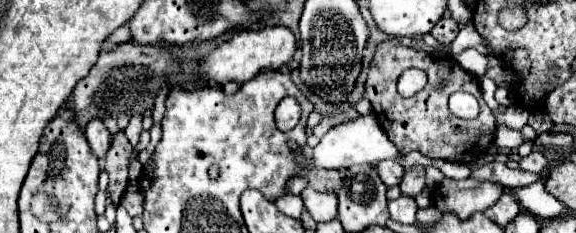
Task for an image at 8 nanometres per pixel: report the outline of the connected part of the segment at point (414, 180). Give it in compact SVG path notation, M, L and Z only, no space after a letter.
M416 165L412 169L406 169L404 171L404 179L400 183L400 189L404 195L412 195L416 197L420 193L420 189L424 189L424 167L422 165Z

